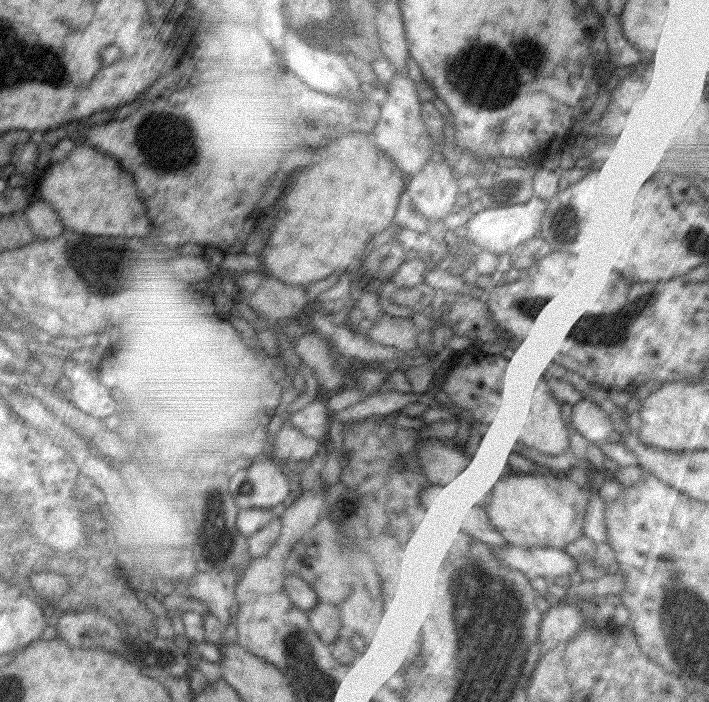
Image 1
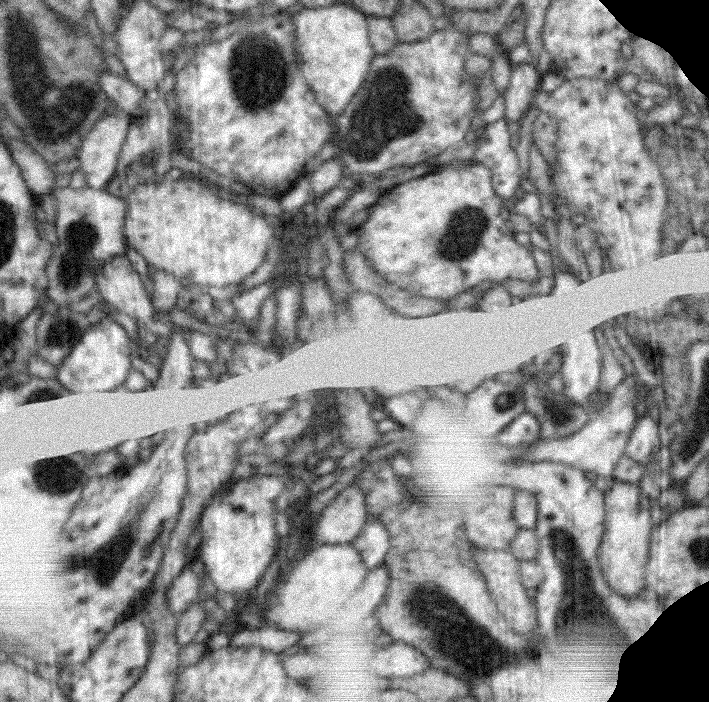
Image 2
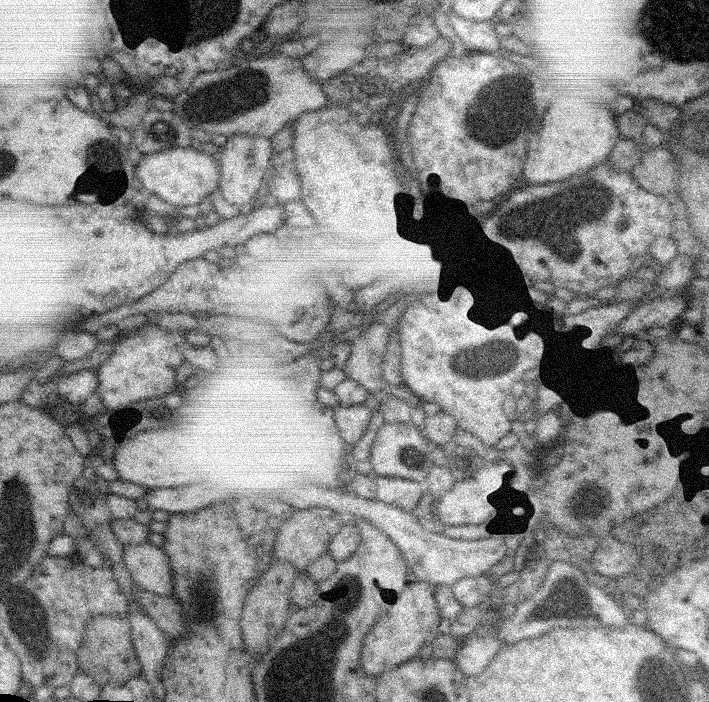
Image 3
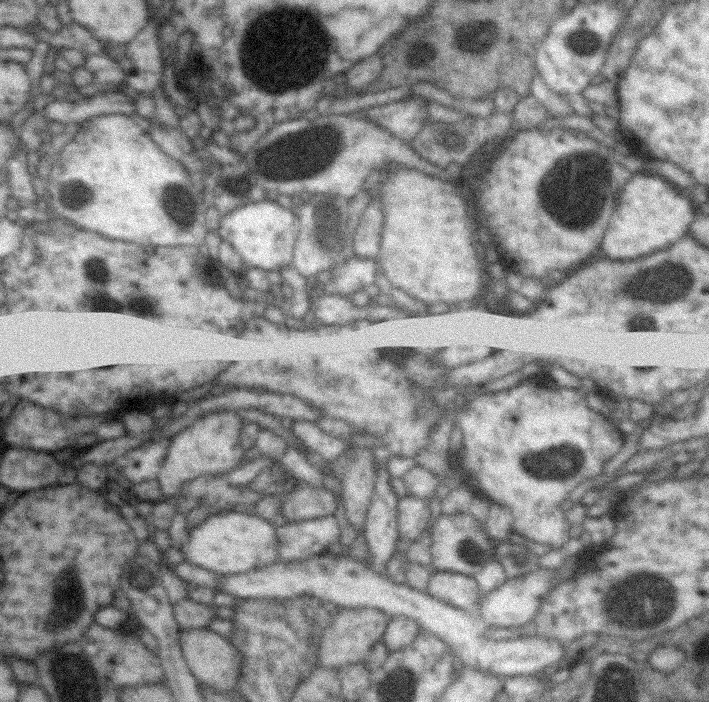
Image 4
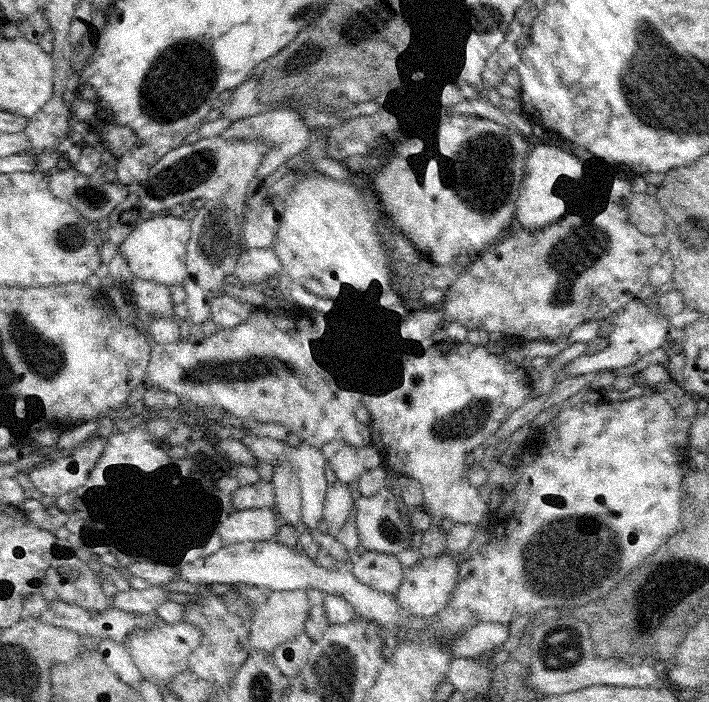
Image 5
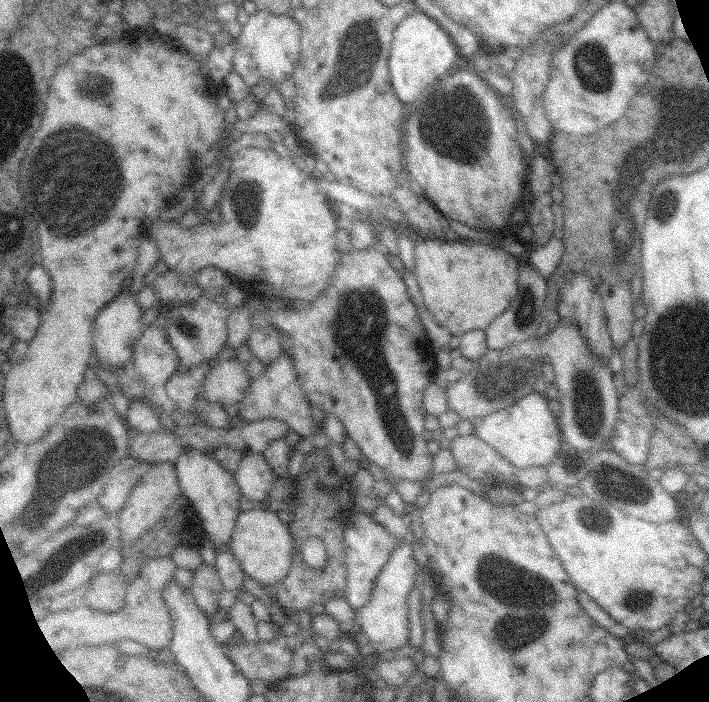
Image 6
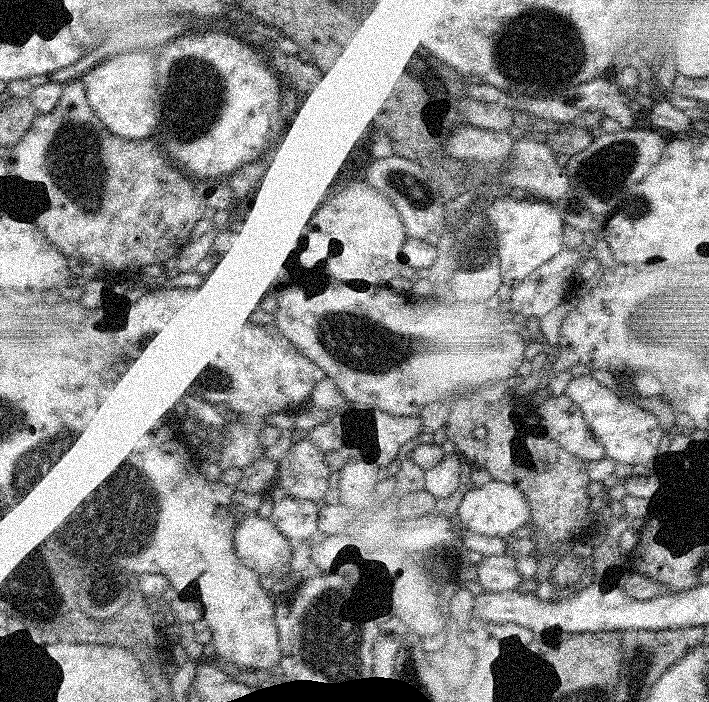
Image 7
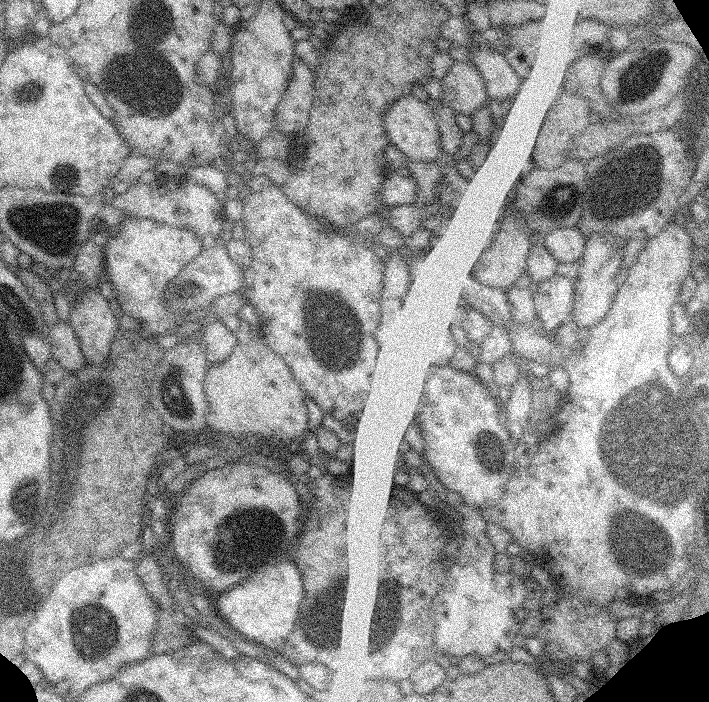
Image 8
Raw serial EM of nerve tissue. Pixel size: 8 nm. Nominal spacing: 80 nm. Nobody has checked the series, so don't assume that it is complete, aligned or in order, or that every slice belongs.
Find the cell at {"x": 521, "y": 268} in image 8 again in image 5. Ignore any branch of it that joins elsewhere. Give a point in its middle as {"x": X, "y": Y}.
{"x": 338, "y": 506}

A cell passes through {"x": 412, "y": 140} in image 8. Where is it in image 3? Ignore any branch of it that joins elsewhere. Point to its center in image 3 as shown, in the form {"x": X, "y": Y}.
{"x": 158, "y": 459}

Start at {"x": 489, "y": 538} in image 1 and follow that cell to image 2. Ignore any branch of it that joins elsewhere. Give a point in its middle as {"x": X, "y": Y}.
{"x": 372, "y": 544}

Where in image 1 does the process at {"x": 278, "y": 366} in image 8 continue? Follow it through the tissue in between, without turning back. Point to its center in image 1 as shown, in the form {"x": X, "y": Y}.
{"x": 351, "y": 191}

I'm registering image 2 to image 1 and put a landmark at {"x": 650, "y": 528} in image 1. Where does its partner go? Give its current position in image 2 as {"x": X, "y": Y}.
{"x": 229, "y": 690}

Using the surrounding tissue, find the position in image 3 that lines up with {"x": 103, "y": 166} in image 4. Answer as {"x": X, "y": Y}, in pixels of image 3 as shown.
{"x": 24, "y": 131}

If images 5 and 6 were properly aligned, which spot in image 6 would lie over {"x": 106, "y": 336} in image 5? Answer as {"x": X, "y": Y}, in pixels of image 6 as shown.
{"x": 480, "y": 511}

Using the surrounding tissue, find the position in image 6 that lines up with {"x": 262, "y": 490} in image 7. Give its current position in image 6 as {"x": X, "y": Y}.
{"x": 158, "y": 304}

